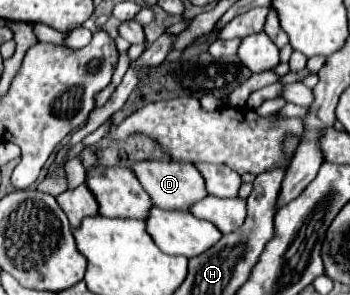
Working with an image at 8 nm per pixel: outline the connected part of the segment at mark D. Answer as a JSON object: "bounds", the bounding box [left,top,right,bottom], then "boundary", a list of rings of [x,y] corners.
{"bounds":[133,162,207,210],"boundary":[[[137,162],[133,164],[133,172],[139,178],[141,186],[153,200],[153,206],[163,210],[189,210],[195,202],[207,196],[205,180],[193,164],[179,164],[179,162]]]}

